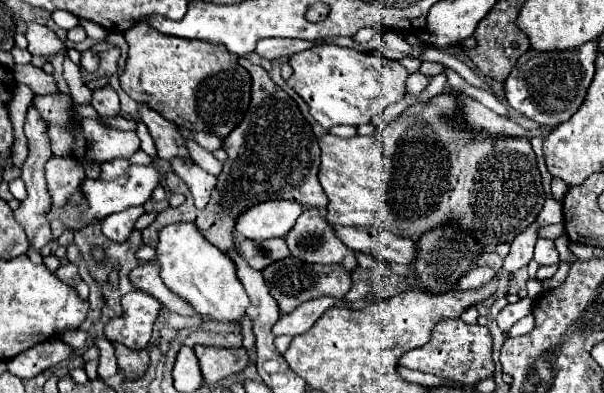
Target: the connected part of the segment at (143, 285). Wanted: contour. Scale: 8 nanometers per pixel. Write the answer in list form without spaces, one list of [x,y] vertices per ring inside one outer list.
[[[141,263],[131,271],[131,281],[133,285],[137,285],[141,291],[153,295],[163,307],[167,307],[173,313],[179,315],[187,315],[187,317],[199,317],[193,307],[189,307],[189,303],[185,303],[185,299],[181,299],[179,295],[173,295],[173,291],[169,291],[169,287],[165,287],[161,275],[159,275],[159,263]]]

